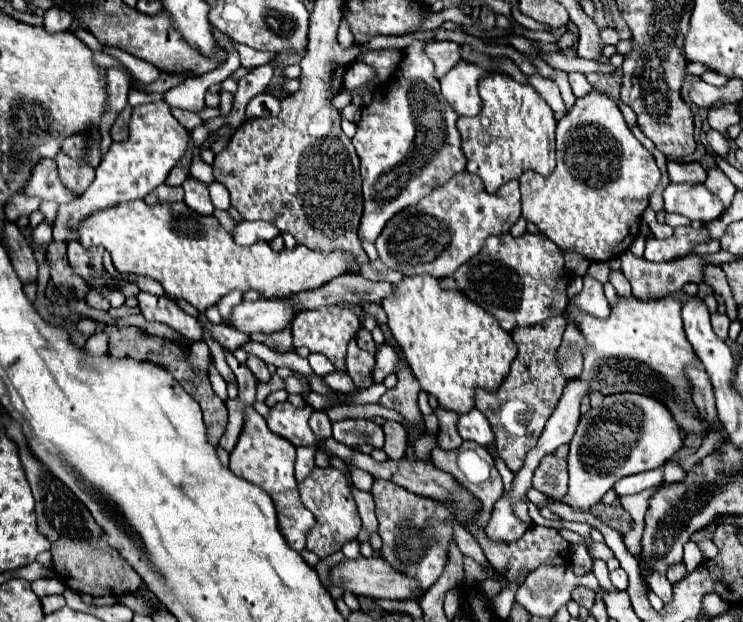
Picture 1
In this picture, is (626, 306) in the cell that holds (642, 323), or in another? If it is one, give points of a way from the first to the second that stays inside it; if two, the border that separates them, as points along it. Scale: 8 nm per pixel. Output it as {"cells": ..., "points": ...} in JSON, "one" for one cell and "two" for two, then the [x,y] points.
{"cells":"one","points":[[636,324]]}

